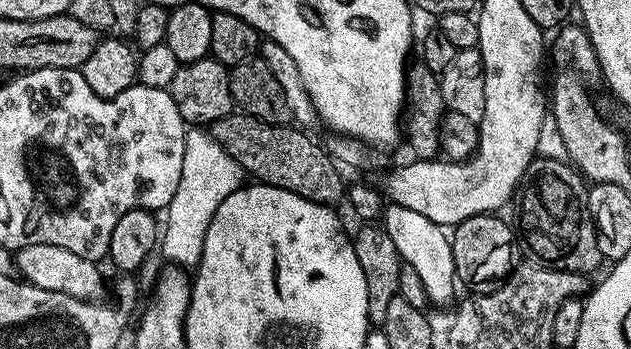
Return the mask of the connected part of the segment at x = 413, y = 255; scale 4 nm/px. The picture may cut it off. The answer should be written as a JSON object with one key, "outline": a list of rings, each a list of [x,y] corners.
{"outline":[[[389,202],[383,208],[382,226],[396,244],[403,262],[414,267],[416,275],[420,275],[431,304],[448,302],[456,286],[455,260],[452,259],[451,238],[443,226],[425,218],[415,206],[401,202]]]}

